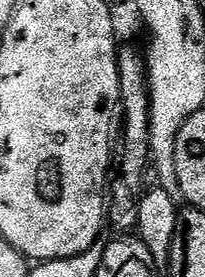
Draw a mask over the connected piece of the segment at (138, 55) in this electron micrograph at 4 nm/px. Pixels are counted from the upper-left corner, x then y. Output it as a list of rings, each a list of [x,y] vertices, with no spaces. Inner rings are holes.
[[[127,43],[118,48],[117,73],[119,74],[119,98],[121,100],[121,123],[123,119],[123,156],[118,156],[117,170],[109,179],[109,223],[127,233],[135,227],[139,197],[145,190],[143,170],[151,163],[149,141],[149,117],[151,116],[151,88],[147,81],[147,57],[144,48]]]

